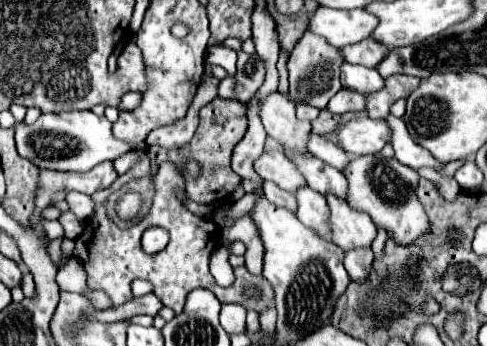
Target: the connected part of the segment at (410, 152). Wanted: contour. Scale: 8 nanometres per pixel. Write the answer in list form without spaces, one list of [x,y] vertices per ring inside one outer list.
[[[389,114],[387,122],[392,127],[392,147],[396,151],[396,159],[402,163],[402,165],[408,165],[412,169],[420,169],[420,167],[432,167],[435,170],[440,170],[444,165],[437,161],[426,149],[418,147],[408,131],[406,131],[406,125],[402,119],[396,119],[394,115]]]

